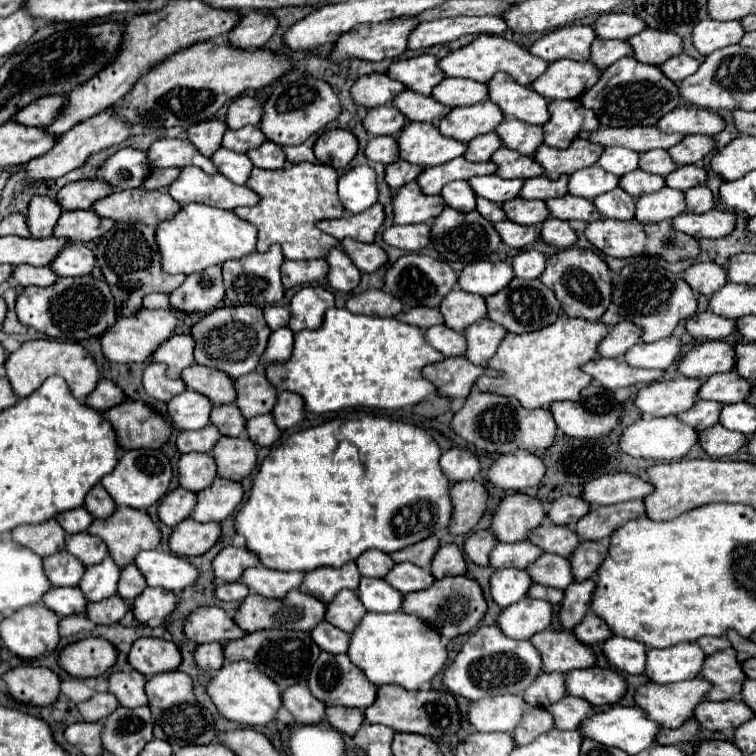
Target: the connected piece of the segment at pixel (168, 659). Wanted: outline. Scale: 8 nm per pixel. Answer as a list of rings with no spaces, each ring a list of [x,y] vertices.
[[[139,638],[131,646],[129,664],[149,678],[159,672],[177,670],[181,664],[181,650],[163,638]]]

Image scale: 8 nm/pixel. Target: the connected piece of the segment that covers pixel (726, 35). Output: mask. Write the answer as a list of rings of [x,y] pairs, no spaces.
[[[713,18],[701,20],[693,30],[693,44],[699,50],[699,54],[707,56],[719,48],[725,48],[729,44],[737,44],[743,38],[745,30],[741,22],[719,22]]]

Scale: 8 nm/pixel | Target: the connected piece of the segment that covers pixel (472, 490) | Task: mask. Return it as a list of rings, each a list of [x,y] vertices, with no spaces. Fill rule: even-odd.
[[[477,480],[457,482],[451,486],[451,500],[453,500],[453,520],[449,532],[467,534],[483,518],[487,510],[489,492],[483,486],[483,482]]]

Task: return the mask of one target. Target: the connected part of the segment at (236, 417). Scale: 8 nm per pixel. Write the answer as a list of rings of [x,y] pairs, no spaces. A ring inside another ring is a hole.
[[[235,404],[215,406],[211,412],[211,424],[215,424],[223,436],[241,436],[245,432],[245,422]]]

